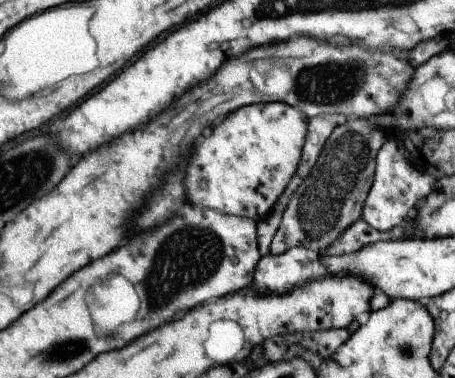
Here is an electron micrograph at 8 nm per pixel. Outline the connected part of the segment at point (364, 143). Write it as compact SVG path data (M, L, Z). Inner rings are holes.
M371 119L342 120L321 147L307 177L289 197L269 251L281 255L297 245L317 252L325 250L351 223L365 217L364 206L372 185L376 154L385 141L384 131Z

